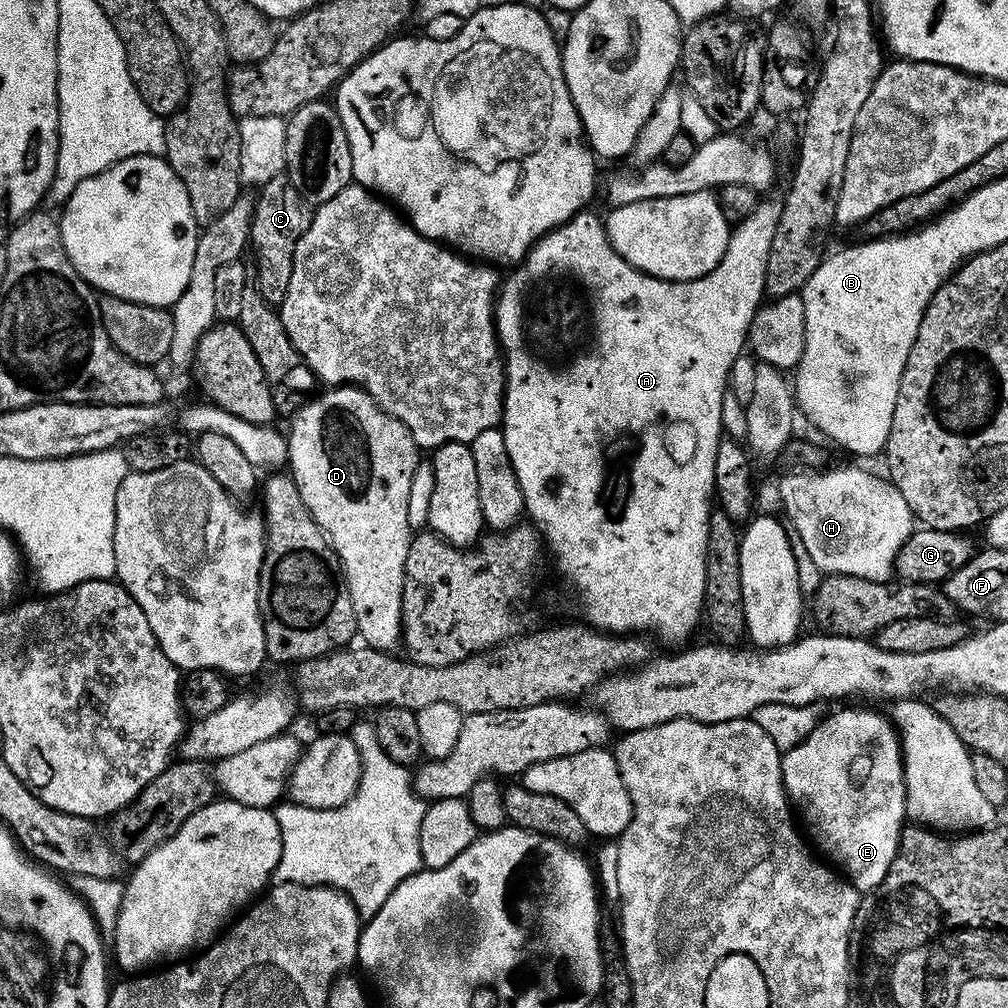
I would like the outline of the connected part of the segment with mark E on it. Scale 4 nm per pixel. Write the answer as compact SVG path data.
M844 708L829 716L827 713L801 744L780 757L784 793L797 813L804 812L807 839L829 856L827 859L861 894L870 894L884 881L900 849L900 833L906 827L904 753L893 721L884 716L864 708Z

